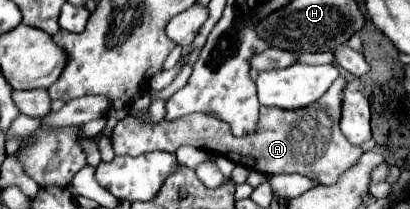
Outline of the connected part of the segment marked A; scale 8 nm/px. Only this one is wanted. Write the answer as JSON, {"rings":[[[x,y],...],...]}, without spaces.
{"rings":[[[337,77],[337,81],[329,87],[329,91],[315,101],[313,105],[307,105],[305,109],[273,109],[273,107],[261,107],[257,133],[249,133],[245,137],[233,137],[229,125],[225,121],[217,121],[215,117],[193,113],[189,117],[177,119],[177,121],[159,121],[159,123],[147,123],[137,117],[127,115],[121,119],[113,129],[113,149],[115,155],[131,155],[137,157],[141,153],[149,151],[169,151],[175,153],[181,145],[191,145],[197,149],[213,151],[219,155],[227,155],[231,161],[241,163],[255,171],[269,171],[269,173],[299,173],[307,175],[311,179],[317,179],[321,185],[333,185],[337,183],[337,177],[345,173],[345,169],[351,169],[357,163],[357,157],[361,157],[361,147],[353,147],[347,143],[339,129],[341,121],[341,93],[345,91],[347,81],[345,77]]]}

